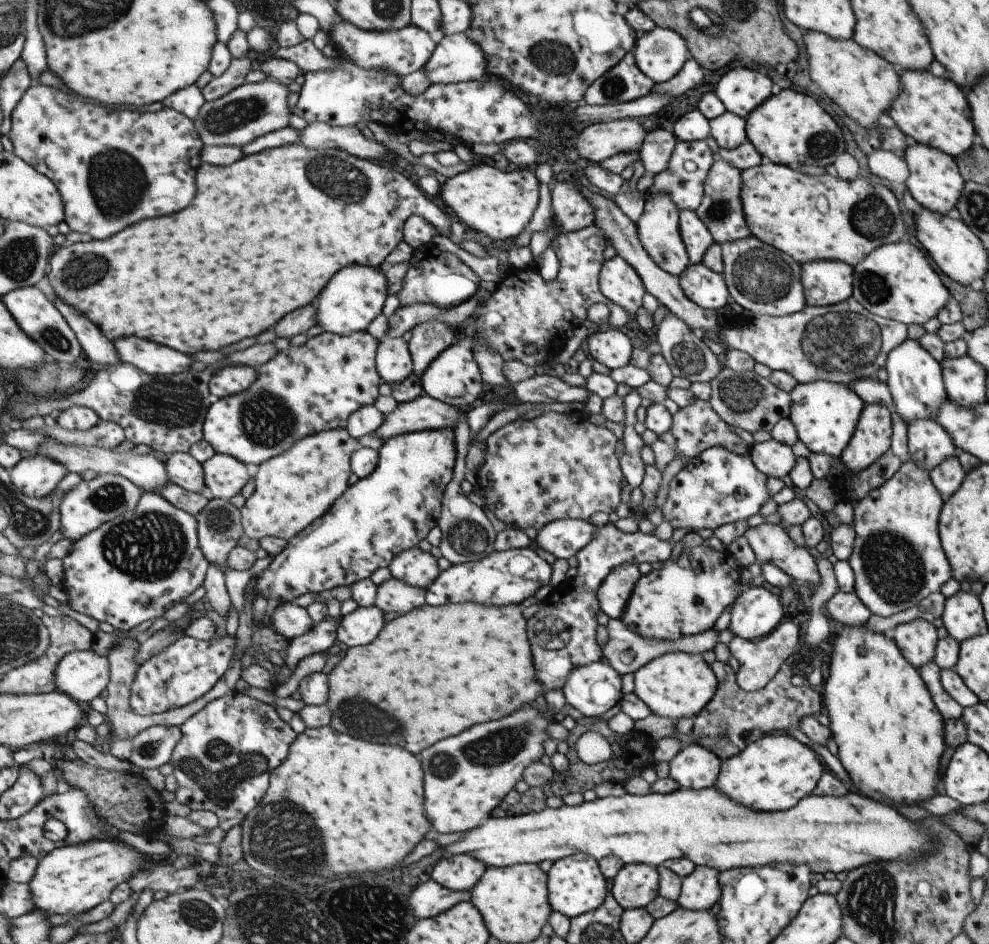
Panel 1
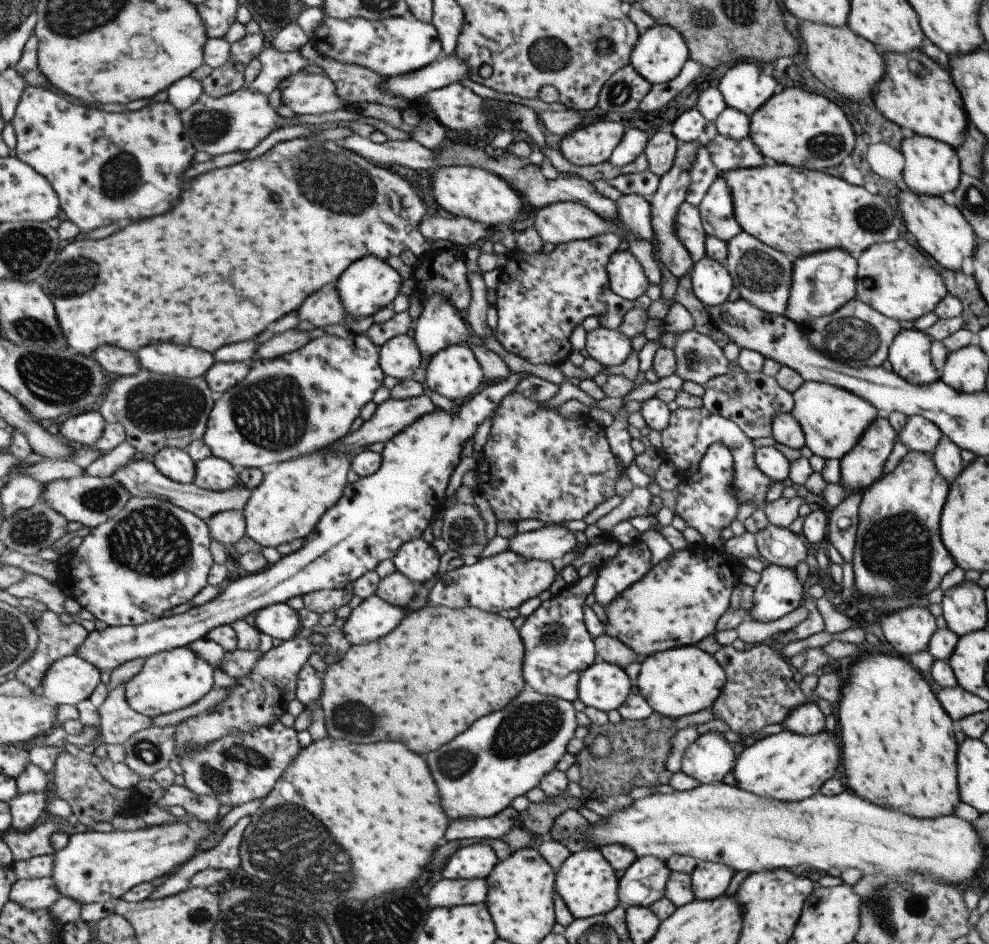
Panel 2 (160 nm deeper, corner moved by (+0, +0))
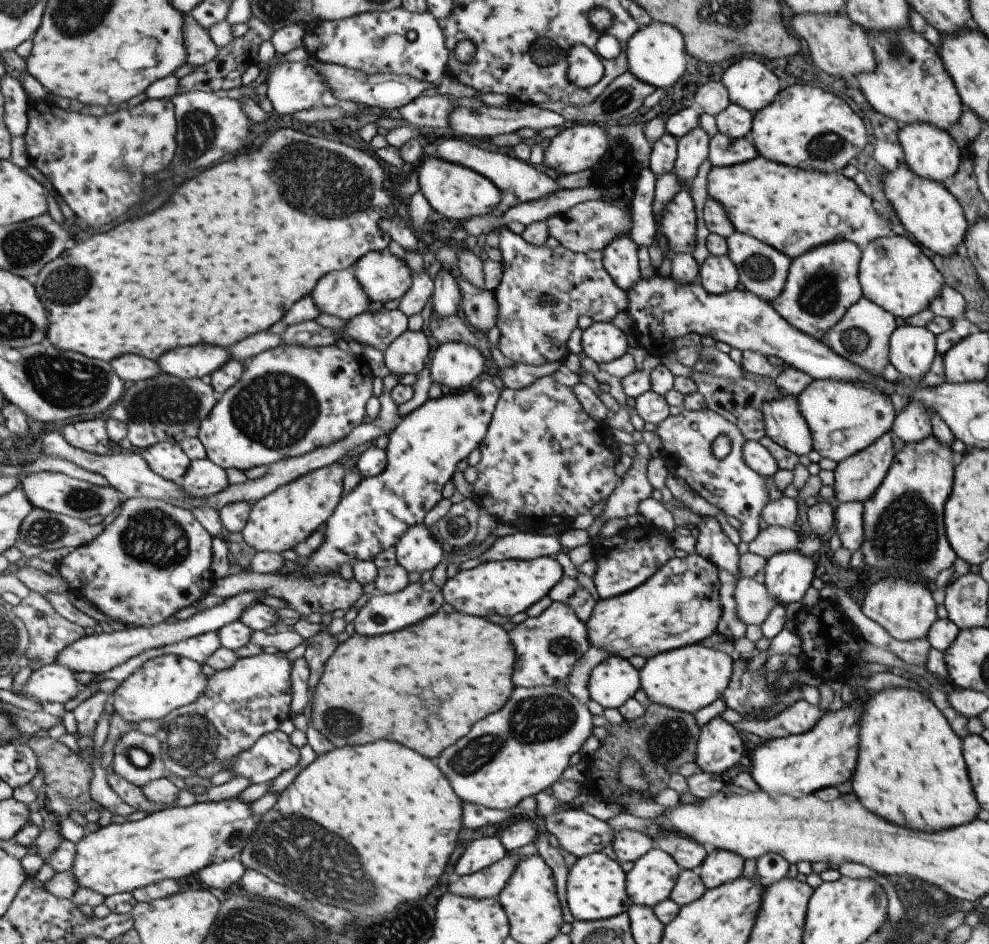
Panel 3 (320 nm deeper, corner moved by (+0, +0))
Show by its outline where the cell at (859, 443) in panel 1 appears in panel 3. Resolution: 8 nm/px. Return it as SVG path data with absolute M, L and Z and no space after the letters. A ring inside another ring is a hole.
M888 432L881 434L877 440L871 442L864 450L845 458L837 463L833 470L833 493L839 502L863 503L881 484L894 456L893 444Z

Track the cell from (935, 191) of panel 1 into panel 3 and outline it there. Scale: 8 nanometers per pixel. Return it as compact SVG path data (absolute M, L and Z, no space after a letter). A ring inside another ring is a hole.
M915 122L900 126L897 139L904 155L904 164L915 176L942 184L943 180L951 178L957 172L960 164L960 150L945 130Z

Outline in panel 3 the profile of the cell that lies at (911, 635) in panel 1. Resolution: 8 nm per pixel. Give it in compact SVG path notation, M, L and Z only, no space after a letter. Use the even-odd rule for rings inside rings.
M883 578L875 582L858 603L861 614L875 622L897 642L909 642L917 638L926 638L933 622L938 620L935 614L936 604L932 598L932 588L927 584L909 582L905 578Z

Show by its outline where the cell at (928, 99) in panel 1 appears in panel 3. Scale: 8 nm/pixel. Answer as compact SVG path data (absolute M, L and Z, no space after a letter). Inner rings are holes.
M909 26L895 30L869 30L867 36L875 68L868 73L857 73L855 77L869 107L900 126L921 122L948 132L949 126L959 120L963 106L936 48Z

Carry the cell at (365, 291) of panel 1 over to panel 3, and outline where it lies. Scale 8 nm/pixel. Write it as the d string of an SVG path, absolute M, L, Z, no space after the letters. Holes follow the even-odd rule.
M389 250L371 252L354 267L355 276L371 302L400 300L413 287L411 268Z

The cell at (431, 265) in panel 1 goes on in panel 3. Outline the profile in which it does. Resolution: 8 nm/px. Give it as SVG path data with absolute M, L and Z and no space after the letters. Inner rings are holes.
M456 265L451 274L457 278L461 286L463 296L462 309L468 323L480 334L482 330L491 330L497 327L497 316L499 316L499 302L495 292L481 290L474 282L466 280L461 273L461 268Z

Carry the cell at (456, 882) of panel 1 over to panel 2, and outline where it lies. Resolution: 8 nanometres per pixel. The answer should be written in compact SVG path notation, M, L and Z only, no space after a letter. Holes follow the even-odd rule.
M476 843L457 850L447 860L442 876L445 879L474 879L475 877L479 877L481 880L485 880L490 877L491 872L493 872L495 866L498 866L498 864L497 852L489 844Z

